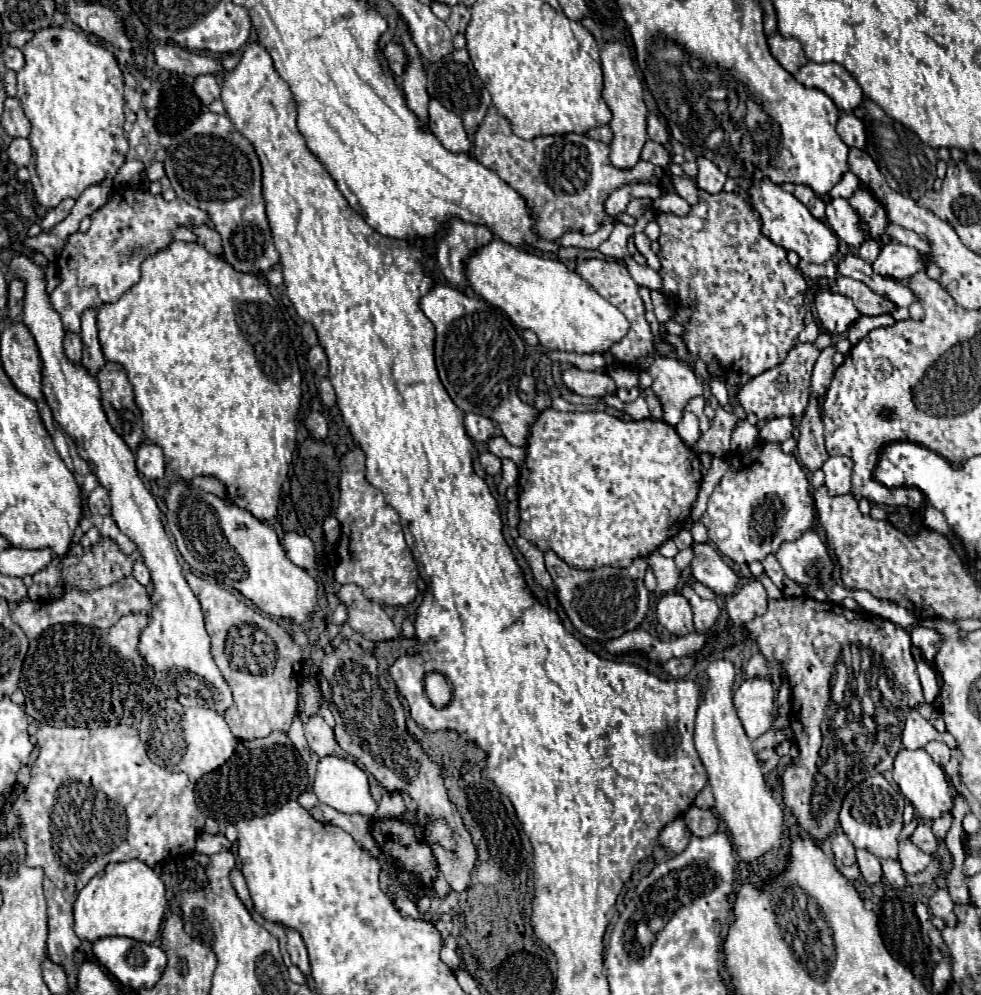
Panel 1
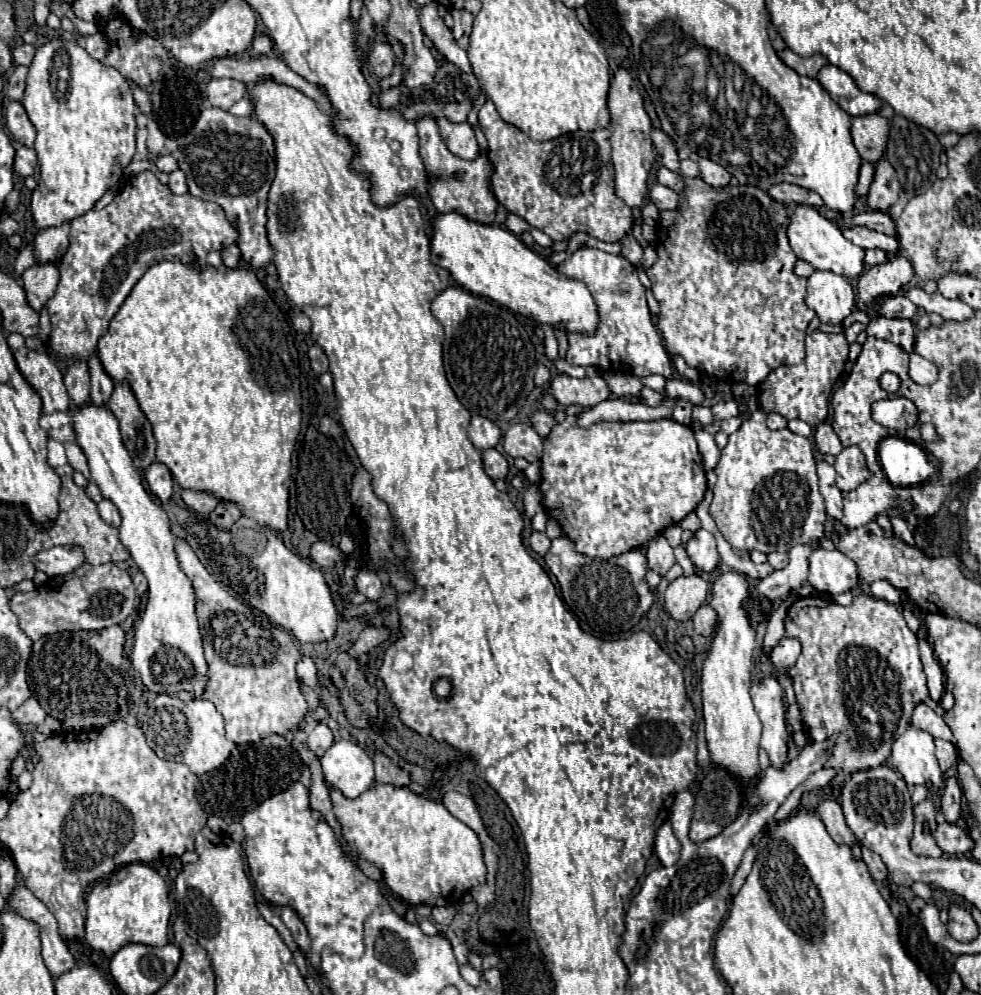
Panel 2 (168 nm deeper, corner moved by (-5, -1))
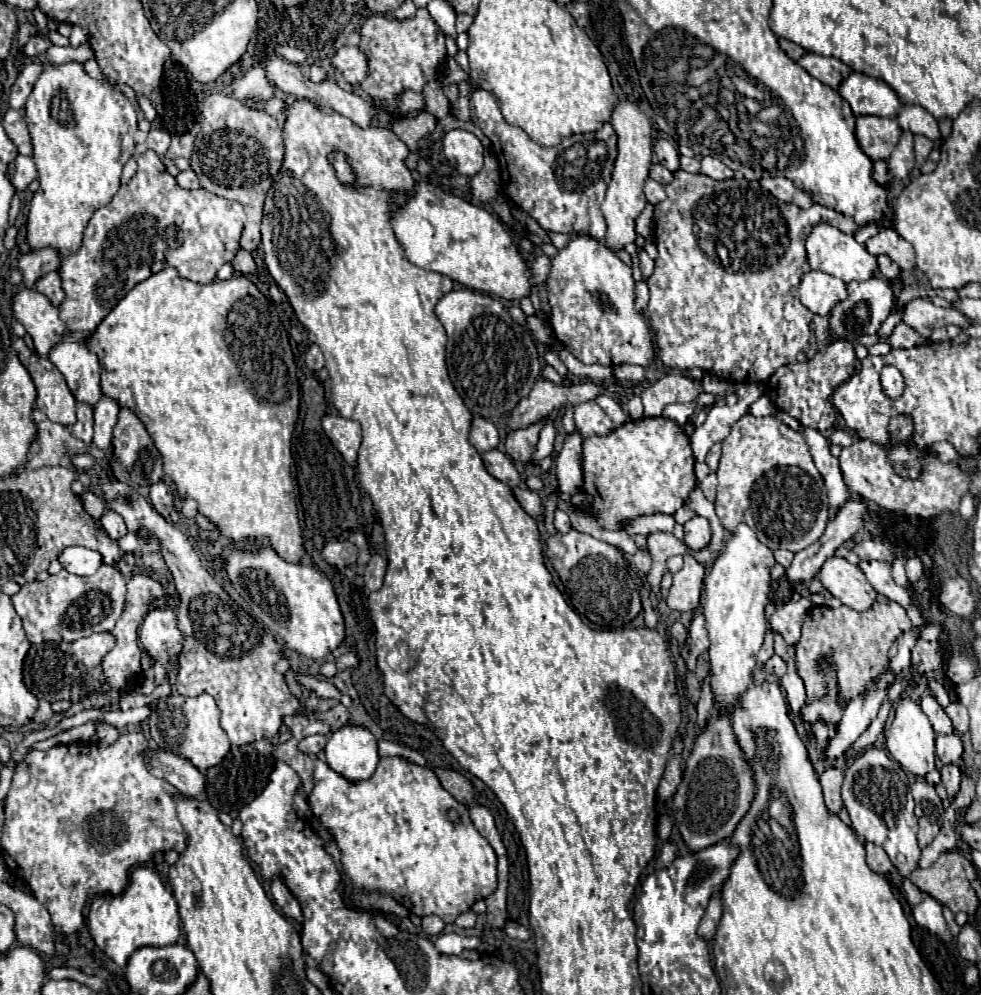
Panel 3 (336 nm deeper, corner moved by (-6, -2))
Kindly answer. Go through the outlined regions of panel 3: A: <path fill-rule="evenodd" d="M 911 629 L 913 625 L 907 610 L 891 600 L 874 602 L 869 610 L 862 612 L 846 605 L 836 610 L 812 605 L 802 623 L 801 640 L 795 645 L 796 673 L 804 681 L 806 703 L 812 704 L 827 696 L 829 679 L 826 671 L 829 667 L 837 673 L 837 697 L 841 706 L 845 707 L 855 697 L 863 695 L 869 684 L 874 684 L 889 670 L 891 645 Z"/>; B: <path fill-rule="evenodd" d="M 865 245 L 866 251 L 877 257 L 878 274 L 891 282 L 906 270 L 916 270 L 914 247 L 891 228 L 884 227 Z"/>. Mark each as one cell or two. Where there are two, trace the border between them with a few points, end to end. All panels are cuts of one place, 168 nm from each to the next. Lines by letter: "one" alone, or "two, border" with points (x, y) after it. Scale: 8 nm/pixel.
A: one
B: two, border (877, 257), (881, 254), (887, 255), (903, 272)

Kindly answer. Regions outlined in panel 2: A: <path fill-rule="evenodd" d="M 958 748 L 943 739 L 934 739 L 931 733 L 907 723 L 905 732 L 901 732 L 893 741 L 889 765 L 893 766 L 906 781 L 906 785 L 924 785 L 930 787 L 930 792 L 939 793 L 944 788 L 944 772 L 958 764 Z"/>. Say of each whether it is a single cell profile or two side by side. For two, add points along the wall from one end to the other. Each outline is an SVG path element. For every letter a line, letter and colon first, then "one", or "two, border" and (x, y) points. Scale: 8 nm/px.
A: two, border (934, 739), (934, 757), (938, 767), (943, 772)

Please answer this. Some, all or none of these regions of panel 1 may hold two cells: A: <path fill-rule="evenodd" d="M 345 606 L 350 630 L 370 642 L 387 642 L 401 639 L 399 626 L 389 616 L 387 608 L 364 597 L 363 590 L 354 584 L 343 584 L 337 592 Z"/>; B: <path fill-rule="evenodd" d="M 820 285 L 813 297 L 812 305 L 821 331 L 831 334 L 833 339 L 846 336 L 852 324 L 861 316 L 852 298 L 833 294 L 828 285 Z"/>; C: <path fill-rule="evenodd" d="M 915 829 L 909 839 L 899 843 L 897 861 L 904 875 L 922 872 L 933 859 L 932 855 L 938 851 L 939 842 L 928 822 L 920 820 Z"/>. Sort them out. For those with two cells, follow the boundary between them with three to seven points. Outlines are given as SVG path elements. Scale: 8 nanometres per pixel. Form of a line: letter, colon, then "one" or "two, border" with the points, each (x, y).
A: one
B: one
C: two, border (909, 838), (914, 845), (931, 855)

